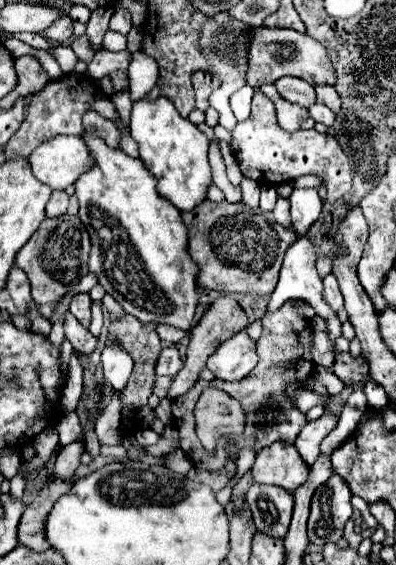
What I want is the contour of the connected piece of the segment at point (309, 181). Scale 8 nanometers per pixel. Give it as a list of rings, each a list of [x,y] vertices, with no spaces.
[[[305,175],[295,179],[293,186],[295,188],[315,188],[318,190],[320,180],[314,175]]]

